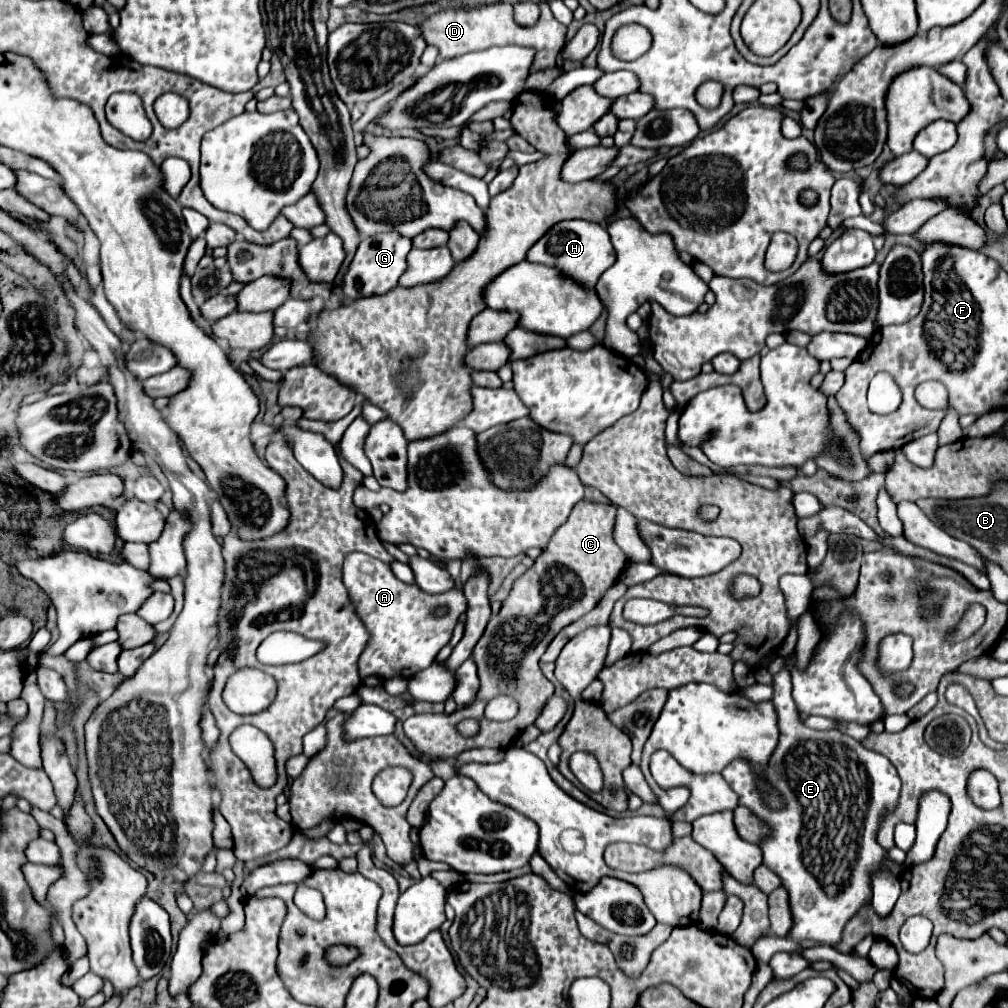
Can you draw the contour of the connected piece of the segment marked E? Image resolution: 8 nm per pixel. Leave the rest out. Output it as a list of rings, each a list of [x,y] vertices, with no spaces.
[[[782,669],[776,673],[772,687],[780,741],[764,769],[764,779],[784,795],[784,807],[772,811],[764,803],[760,791],[756,791],[756,777],[748,761],[734,759],[722,771],[738,795],[740,805],[748,807],[772,827],[772,835],[760,843],[764,865],[780,875],[782,885],[790,893],[794,927],[788,937],[758,939],[752,953],[760,961],[768,961],[778,951],[800,949],[798,943],[802,939],[836,945],[846,921],[872,897],[870,875],[878,869],[894,875],[902,871],[902,865],[892,863],[876,841],[882,815],[896,807],[900,795],[900,779],[892,763],[840,731],[816,731],[806,727],[792,699],[788,671]]]

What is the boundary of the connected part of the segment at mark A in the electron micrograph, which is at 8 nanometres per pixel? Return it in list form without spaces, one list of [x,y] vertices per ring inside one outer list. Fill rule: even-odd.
[[[366,553],[346,555],[344,585],[356,605],[356,613],[372,635],[366,651],[358,661],[362,679],[370,675],[376,675],[380,679],[404,675],[406,679],[410,679],[412,675],[416,675],[416,671],[430,667],[438,651],[452,639],[454,625],[468,607],[462,591],[452,589],[442,595],[424,593],[420,591],[420,587],[406,585],[396,579],[390,565]],[[440,607],[446,607],[446,613],[442,617],[434,615],[434,611]]]

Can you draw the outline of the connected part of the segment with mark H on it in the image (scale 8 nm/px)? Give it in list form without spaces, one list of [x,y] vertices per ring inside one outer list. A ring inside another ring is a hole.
[[[574,219],[574,221],[556,223],[529,249],[526,259],[530,262],[550,265],[550,267],[562,267],[562,271],[568,277],[578,279],[586,287],[595,287],[598,277],[614,263],[616,257],[614,257],[614,247],[610,243],[610,235],[606,227],[598,223]]]

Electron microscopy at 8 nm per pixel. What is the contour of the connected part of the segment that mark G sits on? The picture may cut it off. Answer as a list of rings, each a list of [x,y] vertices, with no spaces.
[[[388,231],[372,237],[364,237],[358,245],[358,251],[350,263],[350,269],[344,277],[344,293],[348,299],[362,299],[372,295],[384,295],[386,291],[398,285],[400,275],[406,271],[406,255],[412,247],[412,241],[398,231]]]

